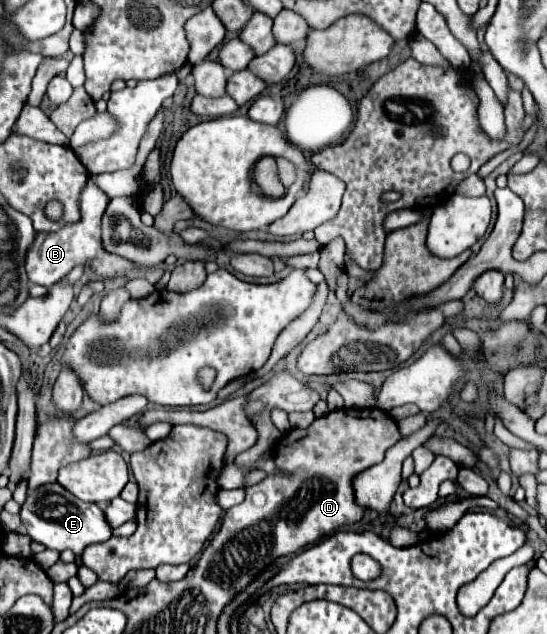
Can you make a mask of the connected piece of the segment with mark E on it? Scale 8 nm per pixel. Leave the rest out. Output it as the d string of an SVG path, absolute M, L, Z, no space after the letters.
M47 483L35 491L29 491L25 503L21 505L19 517L25 527L25 533L33 541L55 551L71 549L75 555L81 555L87 545L101 543L111 537L111 527L107 525L103 511L95 503L85 503L77 499L59 483Z

